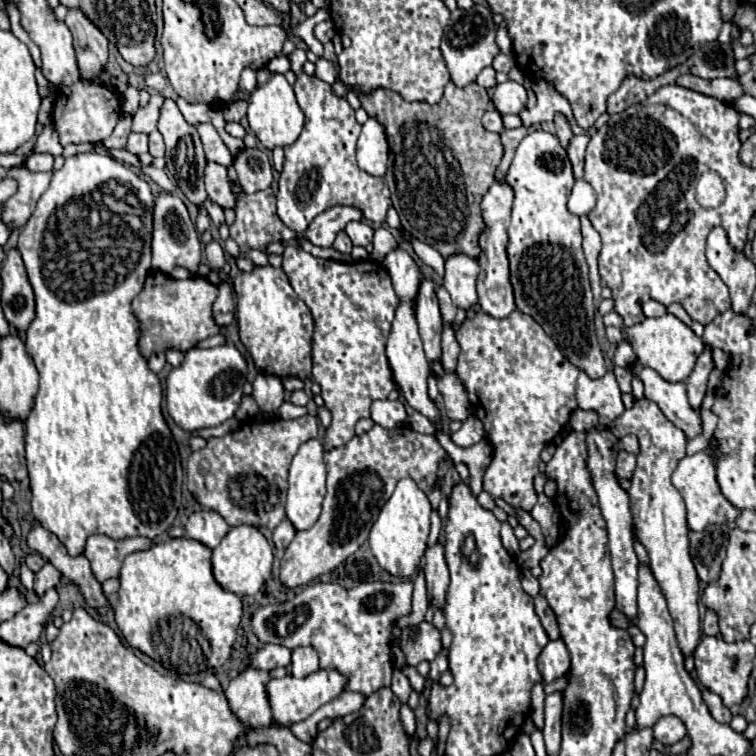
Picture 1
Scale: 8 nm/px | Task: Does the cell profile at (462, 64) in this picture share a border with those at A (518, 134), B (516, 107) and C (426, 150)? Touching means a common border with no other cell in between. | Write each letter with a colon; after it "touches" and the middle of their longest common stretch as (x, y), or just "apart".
A: apart
B: apart
C: touches (463, 86)

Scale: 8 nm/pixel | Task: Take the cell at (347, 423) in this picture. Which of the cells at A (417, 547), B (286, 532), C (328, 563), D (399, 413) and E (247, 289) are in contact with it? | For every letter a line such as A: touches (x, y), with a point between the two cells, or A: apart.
A: apart
B: apart
C: touches (340, 445)
D: touches (374, 401)
E: touches (309, 311)

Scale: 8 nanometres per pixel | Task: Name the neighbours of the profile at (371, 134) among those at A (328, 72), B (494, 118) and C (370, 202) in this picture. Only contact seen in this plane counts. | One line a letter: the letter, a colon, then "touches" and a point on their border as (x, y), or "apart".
A: apart
B: apart
C: touches (356, 158)

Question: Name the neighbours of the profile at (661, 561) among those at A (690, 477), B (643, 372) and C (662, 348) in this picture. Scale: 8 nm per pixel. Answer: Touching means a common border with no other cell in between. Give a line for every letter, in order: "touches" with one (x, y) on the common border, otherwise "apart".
A: touches (680, 493)
B: touches (666, 417)
C: apart

